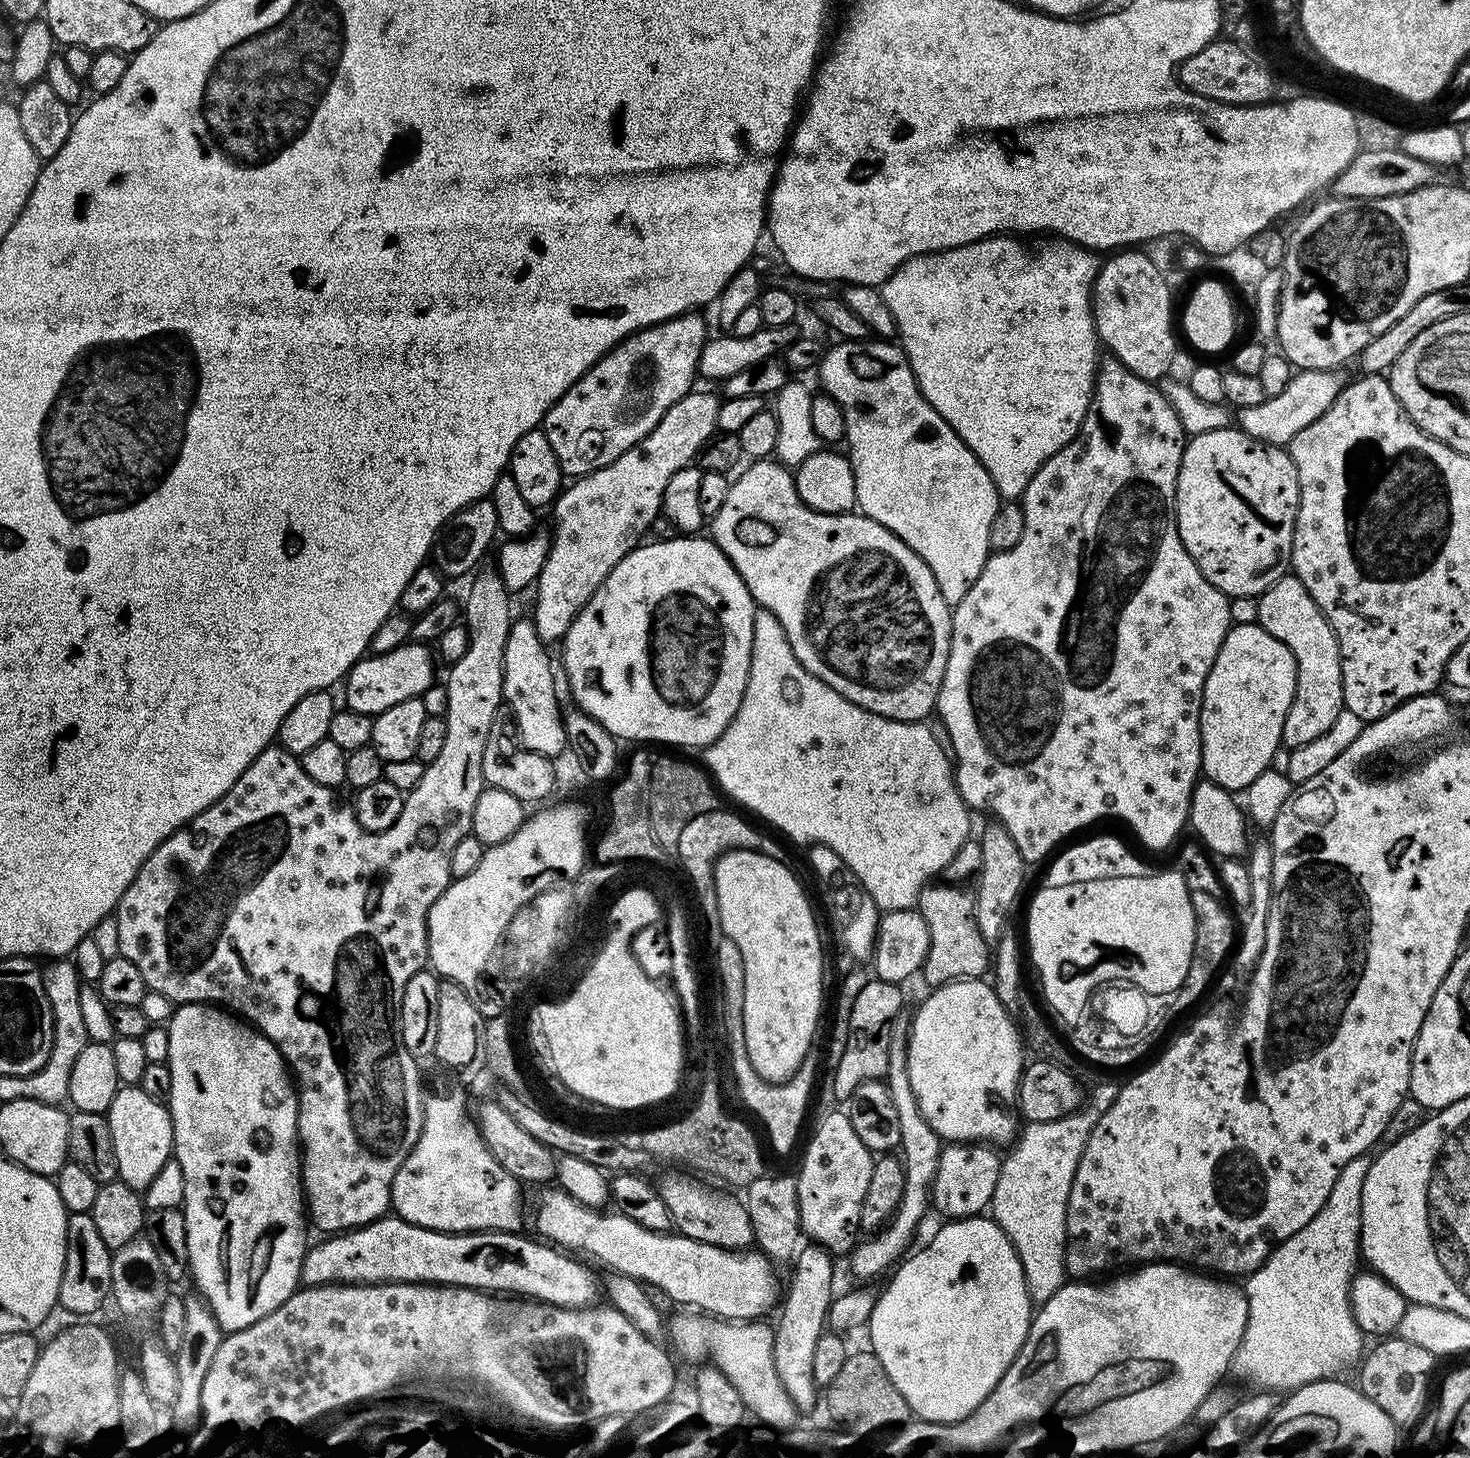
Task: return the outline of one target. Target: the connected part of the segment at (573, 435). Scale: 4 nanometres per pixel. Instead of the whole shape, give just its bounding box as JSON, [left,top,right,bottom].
[542,314,706,478]

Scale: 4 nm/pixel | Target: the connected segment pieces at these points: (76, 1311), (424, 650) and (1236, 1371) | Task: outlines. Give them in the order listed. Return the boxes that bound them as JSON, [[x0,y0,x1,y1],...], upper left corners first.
[[59,1212,113,1318],[342,642,437,718],[1230,1153,1373,1389]]

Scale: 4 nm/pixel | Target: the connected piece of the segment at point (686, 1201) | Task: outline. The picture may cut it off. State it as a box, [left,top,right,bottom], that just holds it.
[658,1172,753,1251]

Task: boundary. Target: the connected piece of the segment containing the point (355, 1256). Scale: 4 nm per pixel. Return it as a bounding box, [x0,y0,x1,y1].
[301,1214,598,1308]

